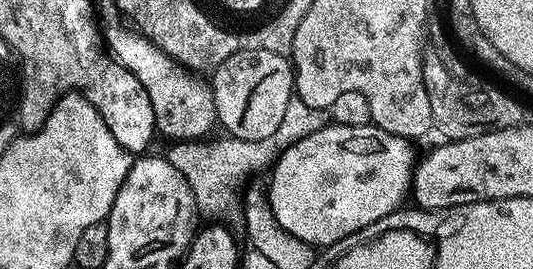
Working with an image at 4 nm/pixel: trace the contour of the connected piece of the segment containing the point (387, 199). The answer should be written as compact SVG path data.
M328 124L324 126L323 129L313 132L313 136L307 136L305 140L301 140L297 144L291 146L270 171L271 188L269 187L269 201L273 213L276 215L279 224L281 224L287 232L291 232L293 235L297 236L297 238L300 238L300 240L305 241L306 244L316 248L326 248L337 244L341 240L345 240L345 236L369 228L369 224L373 224L377 220L389 216L392 212L400 209L400 207L404 205L403 197L405 197L406 194L408 197L409 191L412 189L413 175L417 165L415 150L411 146L414 145L412 145L408 139L385 132L374 124L362 126L361 128L345 128L344 126Z

